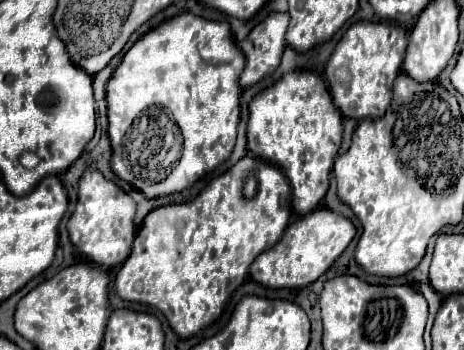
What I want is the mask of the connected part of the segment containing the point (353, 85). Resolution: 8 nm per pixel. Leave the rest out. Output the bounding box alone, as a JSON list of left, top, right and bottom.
[325,21,407,119]

